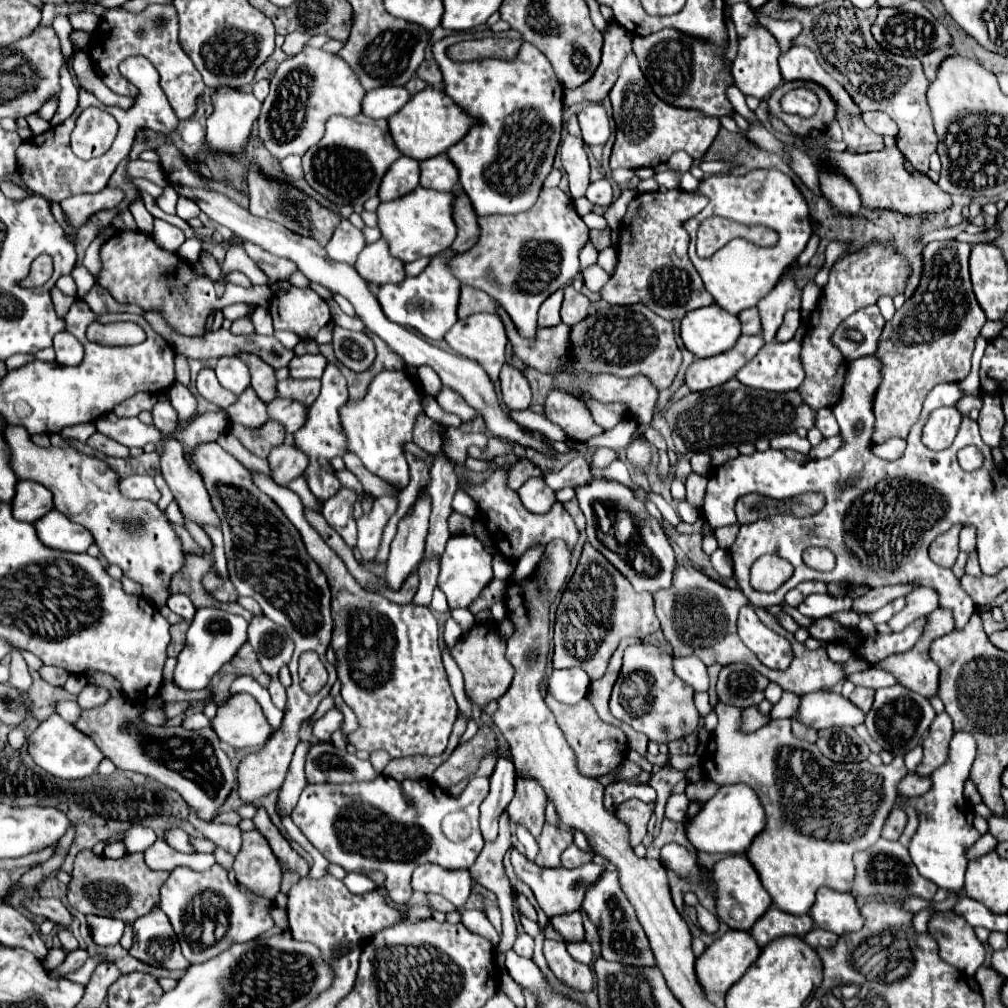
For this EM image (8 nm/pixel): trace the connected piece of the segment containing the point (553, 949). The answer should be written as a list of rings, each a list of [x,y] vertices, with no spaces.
[[[545,939],[543,943],[543,955],[547,959],[549,969],[553,971],[553,975],[563,981],[565,985],[589,993],[593,989],[593,973],[589,969],[589,965],[577,963],[565,949],[563,943],[559,941],[551,941]]]

